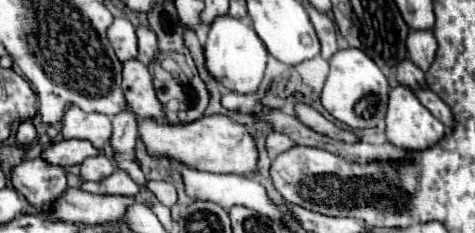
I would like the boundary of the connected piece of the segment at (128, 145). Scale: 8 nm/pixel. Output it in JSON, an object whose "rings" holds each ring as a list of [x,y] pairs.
{"rings":[[[129,108],[121,110],[111,118],[113,122],[113,136],[111,144],[117,150],[119,168],[125,170],[139,186],[147,184],[145,174],[135,164],[135,140],[137,140],[137,114]]]}

